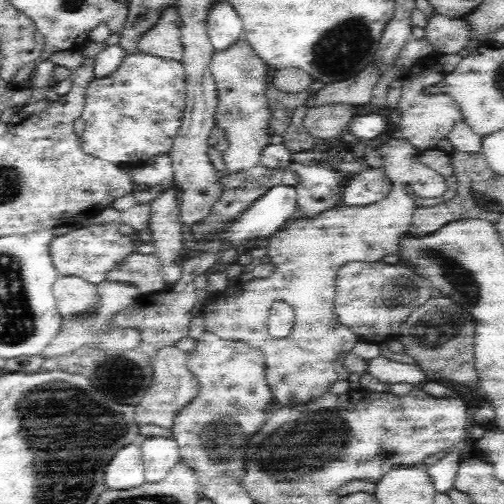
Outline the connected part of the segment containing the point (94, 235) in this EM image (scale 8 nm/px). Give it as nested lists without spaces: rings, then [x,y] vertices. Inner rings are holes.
[[[88,222],[88,228],[78,228],[76,232],[62,236],[62,238],[52,238],[48,242],[48,254],[52,258],[52,264],[60,276],[76,276],[82,278],[94,286],[104,282],[106,272],[112,270],[122,258],[128,254],[134,254],[142,250],[142,246],[136,242],[134,236],[120,236],[118,234],[118,222],[114,224],[94,224]]]

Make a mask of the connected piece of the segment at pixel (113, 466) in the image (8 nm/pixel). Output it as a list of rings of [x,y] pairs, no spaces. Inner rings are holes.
[[[130,444],[122,448],[106,468],[106,488],[114,490],[132,490],[146,484],[144,478],[144,462],[142,462],[142,446]]]

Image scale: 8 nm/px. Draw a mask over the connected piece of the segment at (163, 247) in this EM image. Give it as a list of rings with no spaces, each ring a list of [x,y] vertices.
[[[176,186],[158,194],[156,200],[150,202],[150,234],[152,240],[144,250],[160,262],[160,276],[166,286],[174,286],[178,278],[182,278],[182,264],[178,262],[178,252],[184,248],[180,238],[180,222],[178,222],[178,202],[176,202]]]

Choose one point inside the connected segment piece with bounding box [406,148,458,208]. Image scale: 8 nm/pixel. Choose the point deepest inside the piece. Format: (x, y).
(439, 162)

